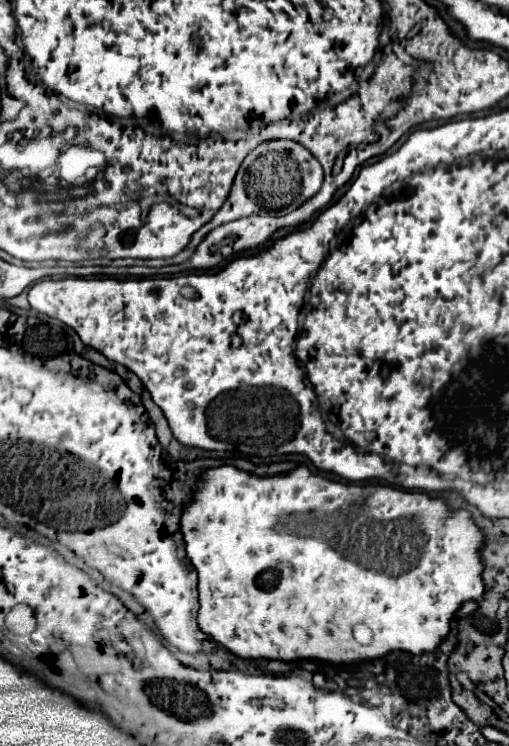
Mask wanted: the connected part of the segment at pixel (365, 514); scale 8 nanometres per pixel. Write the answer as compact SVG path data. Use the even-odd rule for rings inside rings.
M234 466L206 470L200 478L198 492L192 496L192 502L184 508L182 534L186 542L186 554L198 572L198 592L200 592L198 624L204 634L210 634L218 644L222 644L224 648L228 648L240 658L268 658L268 660L320 658L330 662L364 662L364 660L382 658L394 650L404 650L414 654L434 652L442 642L442 638L448 634L450 620L454 612L462 606L462 602L480 600L484 594L484 584L480 578L482 560L478 556L484 536L472 522L470 512L458 510L450 514L444 500L428 498L422 492L406 492L406 490L398 490L398 488L382 486L374 482L368 482L364 486L332 482L328 478L312 474L306 466L298 466L286 476L272 476L272 478L258 478L242 470L236 470ZM356 624L366 624L372 630L372 642L368 646L362 646L354 640L352 628Z

